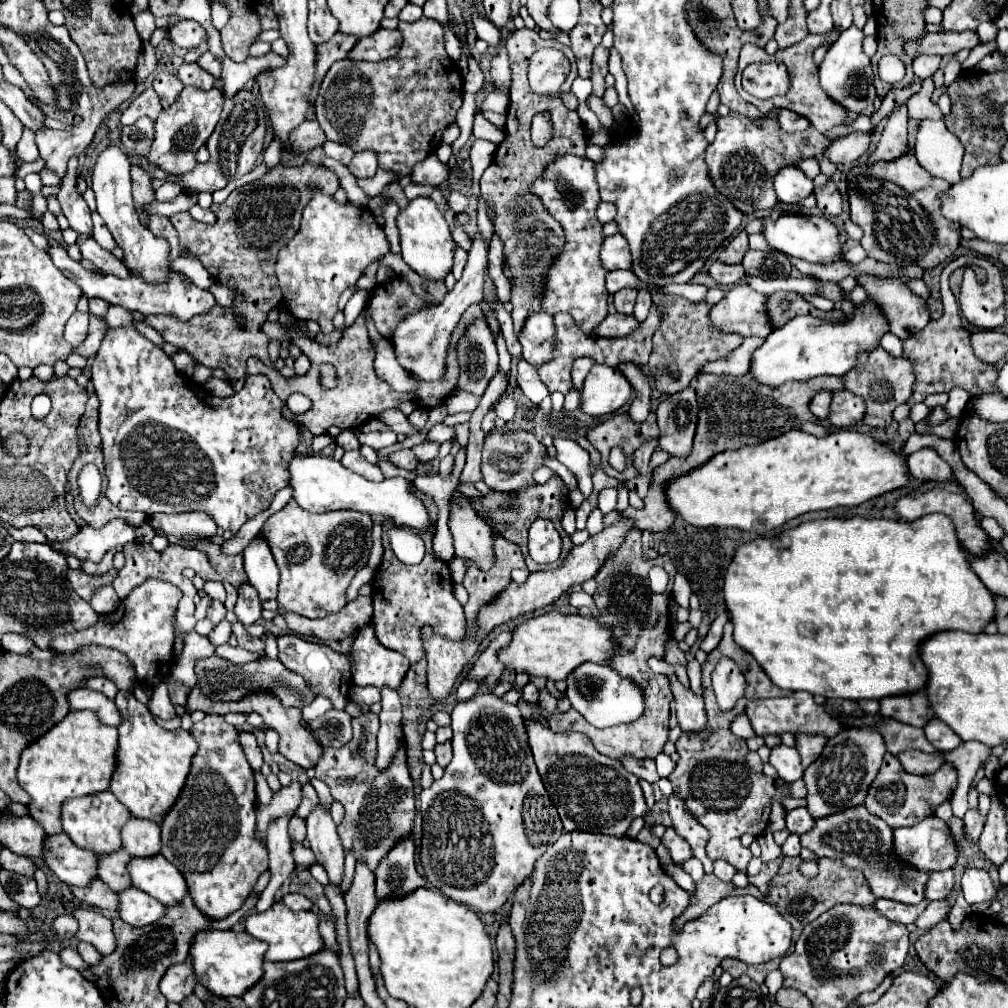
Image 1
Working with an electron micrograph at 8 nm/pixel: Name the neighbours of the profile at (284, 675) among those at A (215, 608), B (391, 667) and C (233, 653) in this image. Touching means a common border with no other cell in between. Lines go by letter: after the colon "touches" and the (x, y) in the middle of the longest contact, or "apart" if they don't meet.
A: apart
B: apart
C: touches (234, 663)

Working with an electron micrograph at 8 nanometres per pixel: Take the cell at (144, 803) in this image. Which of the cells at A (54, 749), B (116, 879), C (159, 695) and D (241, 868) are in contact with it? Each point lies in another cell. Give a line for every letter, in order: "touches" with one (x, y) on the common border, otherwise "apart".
A: touches (116, 758)
B: apart
C: touches (150, 711)
D: touches (187, 776)

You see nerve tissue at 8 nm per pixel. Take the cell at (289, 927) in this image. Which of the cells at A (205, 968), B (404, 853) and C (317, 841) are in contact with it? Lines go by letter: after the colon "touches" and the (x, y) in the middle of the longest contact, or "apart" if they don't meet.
A: touches (259, 939)
B: apart
C: apart

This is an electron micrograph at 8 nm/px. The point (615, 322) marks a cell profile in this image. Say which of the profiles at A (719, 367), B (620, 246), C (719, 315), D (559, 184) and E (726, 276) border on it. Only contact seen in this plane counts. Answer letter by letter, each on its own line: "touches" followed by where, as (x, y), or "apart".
A: apart
B: apart
C: apart
D: touches (599, 323)
E: apart

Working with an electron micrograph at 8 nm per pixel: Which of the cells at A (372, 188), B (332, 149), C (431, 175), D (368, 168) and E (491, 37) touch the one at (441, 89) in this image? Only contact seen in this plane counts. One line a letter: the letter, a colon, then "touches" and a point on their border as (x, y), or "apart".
A: touches (389, 171)
B: touches (342, 144)
C: touches (421, 162)
D: touches (374, 155)
E: apart

